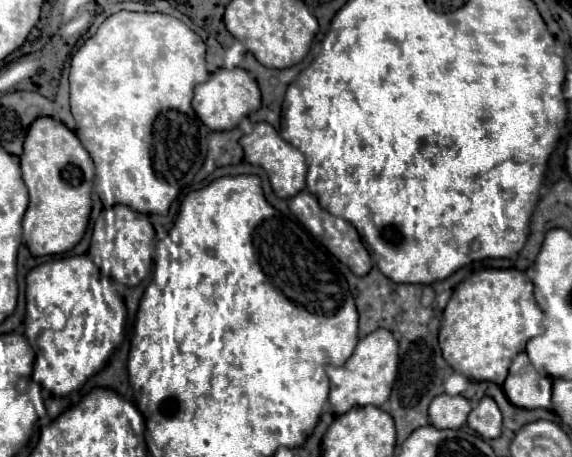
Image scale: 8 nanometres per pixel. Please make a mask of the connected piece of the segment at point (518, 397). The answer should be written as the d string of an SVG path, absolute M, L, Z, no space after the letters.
M521 352L509 368L503 390L511 404L519 408L550 408L553 379L537 372L527 354Z

